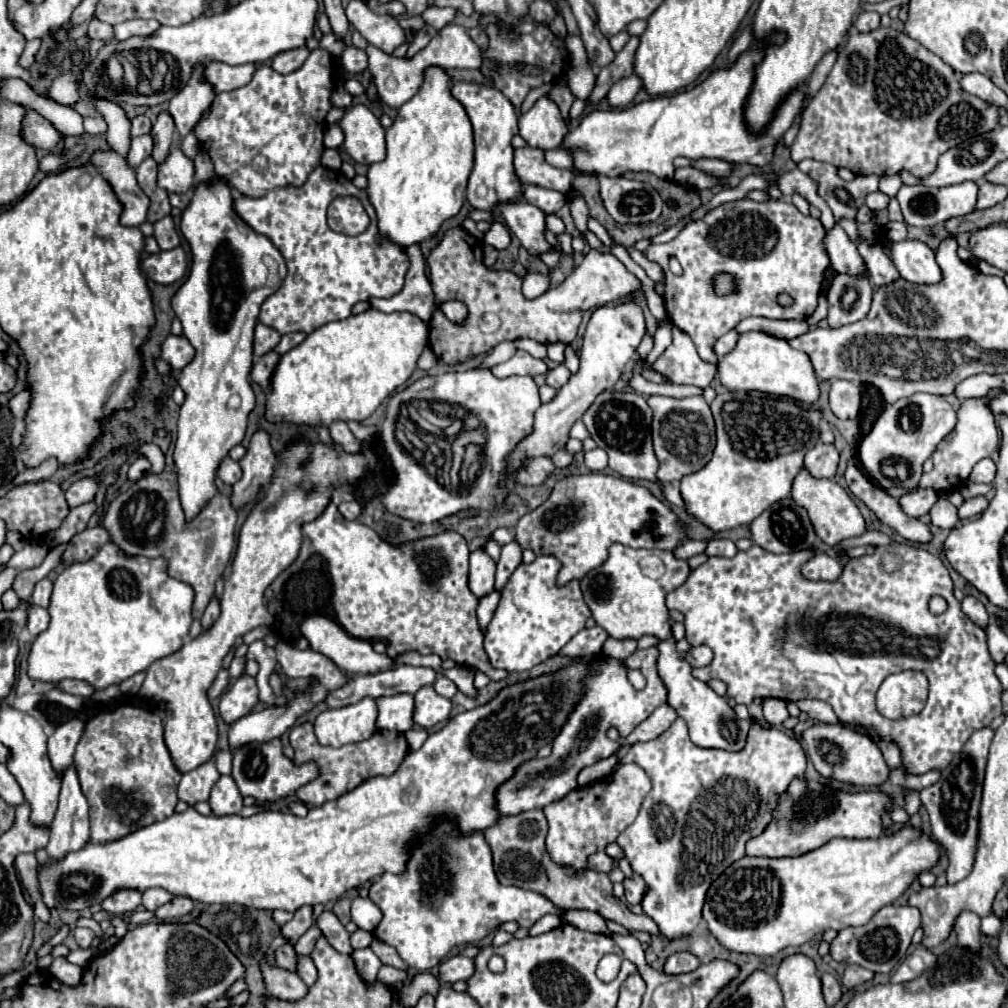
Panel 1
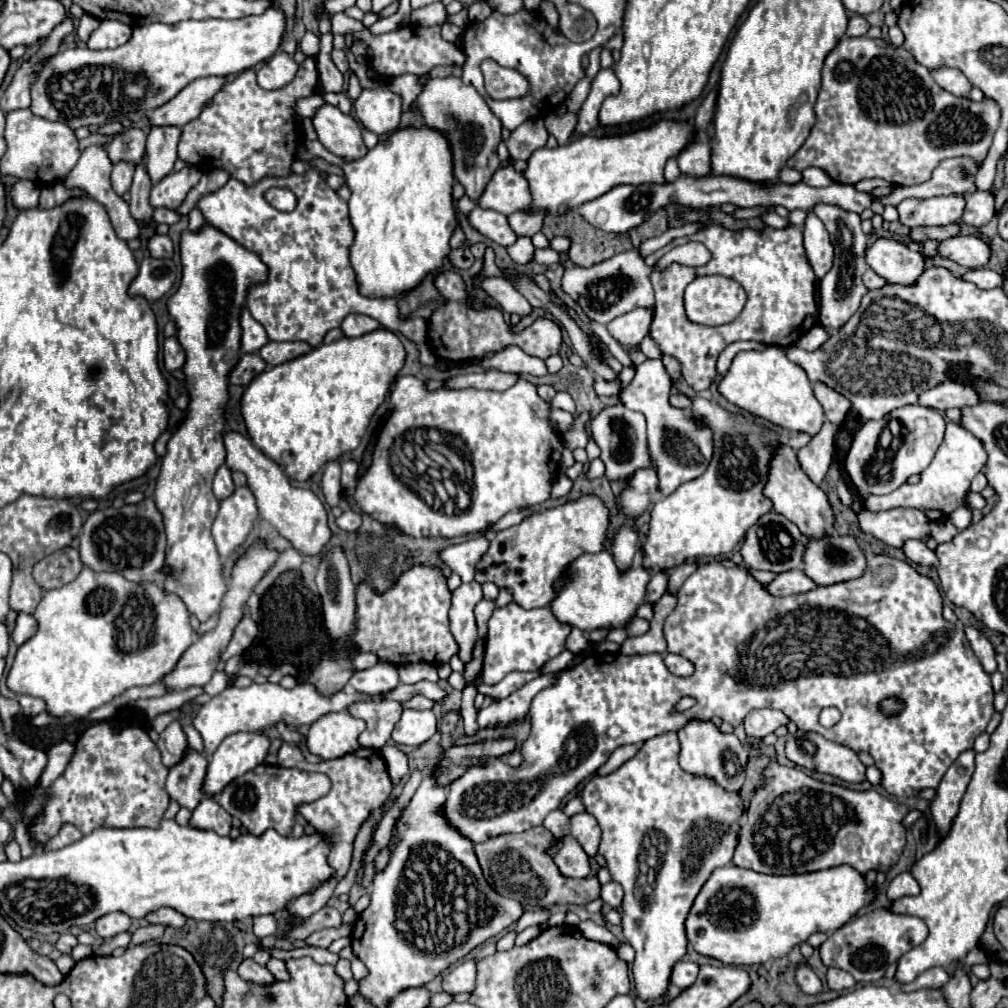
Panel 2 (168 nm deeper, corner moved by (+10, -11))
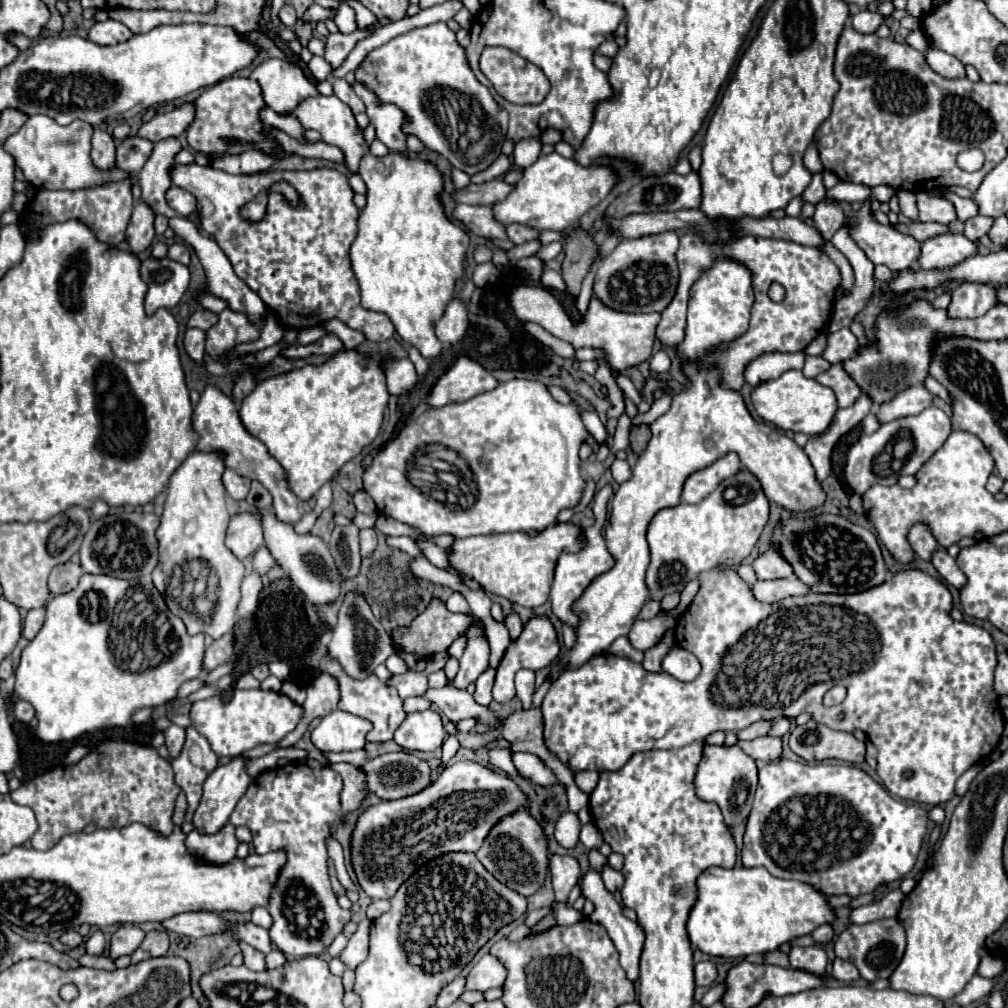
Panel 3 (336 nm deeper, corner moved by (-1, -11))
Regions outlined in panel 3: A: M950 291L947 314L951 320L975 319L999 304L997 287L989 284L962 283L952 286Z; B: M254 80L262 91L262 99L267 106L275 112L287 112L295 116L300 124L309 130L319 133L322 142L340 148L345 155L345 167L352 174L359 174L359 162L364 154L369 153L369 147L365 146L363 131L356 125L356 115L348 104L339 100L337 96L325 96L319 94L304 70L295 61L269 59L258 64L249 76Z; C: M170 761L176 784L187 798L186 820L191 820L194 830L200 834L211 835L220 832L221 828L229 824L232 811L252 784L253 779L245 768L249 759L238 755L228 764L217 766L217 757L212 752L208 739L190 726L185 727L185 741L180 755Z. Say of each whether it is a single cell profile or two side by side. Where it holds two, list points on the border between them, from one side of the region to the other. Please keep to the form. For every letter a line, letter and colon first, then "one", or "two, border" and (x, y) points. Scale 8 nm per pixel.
A: one
B: two, border (318, 94), (304, 97), (295, 106), (292, 114)
C: two, border (217, 766), (205, 778), (198, 805), (190, 819)

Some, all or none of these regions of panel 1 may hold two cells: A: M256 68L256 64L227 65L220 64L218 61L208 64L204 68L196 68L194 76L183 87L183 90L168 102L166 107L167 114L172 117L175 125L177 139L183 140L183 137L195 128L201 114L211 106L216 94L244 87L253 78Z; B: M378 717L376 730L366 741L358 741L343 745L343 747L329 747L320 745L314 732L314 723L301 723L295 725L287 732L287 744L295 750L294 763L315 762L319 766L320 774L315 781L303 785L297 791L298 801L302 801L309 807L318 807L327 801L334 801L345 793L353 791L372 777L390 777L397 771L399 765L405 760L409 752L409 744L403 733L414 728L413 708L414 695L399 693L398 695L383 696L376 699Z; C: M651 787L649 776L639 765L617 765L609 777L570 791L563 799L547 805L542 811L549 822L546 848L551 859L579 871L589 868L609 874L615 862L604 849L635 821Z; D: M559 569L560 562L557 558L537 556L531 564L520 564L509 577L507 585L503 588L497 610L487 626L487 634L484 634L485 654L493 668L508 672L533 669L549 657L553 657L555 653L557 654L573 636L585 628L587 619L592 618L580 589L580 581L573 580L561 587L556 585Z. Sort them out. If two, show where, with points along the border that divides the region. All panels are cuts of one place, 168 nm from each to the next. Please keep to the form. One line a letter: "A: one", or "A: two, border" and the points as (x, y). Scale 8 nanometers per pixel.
A: two, border (203, 68), (200, 77), (211, 87), (215, 94)
B: two, border (376, 730), (389, 729), (402, 733)
C: two, border (603, 852), (593, 852), (586, 859), (587, 867)
D: one

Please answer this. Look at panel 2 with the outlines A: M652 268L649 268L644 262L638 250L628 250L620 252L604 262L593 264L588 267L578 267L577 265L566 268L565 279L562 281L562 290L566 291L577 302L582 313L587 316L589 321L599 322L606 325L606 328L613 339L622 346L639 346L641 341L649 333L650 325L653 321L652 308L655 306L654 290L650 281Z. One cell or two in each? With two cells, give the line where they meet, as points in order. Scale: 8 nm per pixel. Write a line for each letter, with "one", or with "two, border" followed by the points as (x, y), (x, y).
A: two, border (651, 309), (636, 307), (627, 313), (618, 315), (605, 324)

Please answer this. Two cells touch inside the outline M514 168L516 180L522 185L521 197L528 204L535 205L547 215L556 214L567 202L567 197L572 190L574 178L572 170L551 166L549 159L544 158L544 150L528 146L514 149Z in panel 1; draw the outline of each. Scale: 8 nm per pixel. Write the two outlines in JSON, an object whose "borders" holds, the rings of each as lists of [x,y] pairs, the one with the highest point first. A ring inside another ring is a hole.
{"borders":[[[[528,146],[514,149],[512,168],[522,186],[538,185],[539,188],[551,189],[563,195],[571,193],[572,170],[551,166],[549,159],[544,158],[544,150]]],[[[538,185],[522,186],[521,197],[547,215],[556,214],[567,202],[568,195]]]]}

